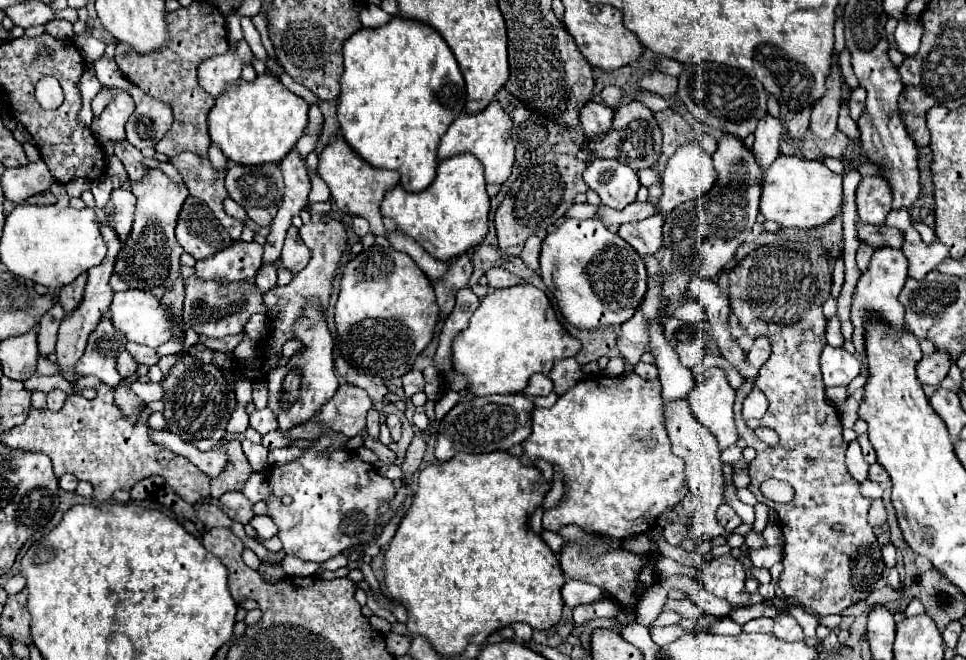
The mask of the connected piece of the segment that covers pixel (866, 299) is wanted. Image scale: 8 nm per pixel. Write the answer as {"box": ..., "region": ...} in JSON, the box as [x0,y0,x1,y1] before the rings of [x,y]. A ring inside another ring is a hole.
{"box":[851,248,907,354],"region":[[[875,248],[869,268],[865,272],[861,272],[861,278],[857,280],[857,288],[855,288],[855,296],[853,296],[853,306],[851,306],[851,322],[855,326],[853,332],[853,344],[857,348],[859,354],[863,354],[863,328],[865,322],[869,320],[869,316],[877,316],[883,318],[885,322],[893,324],[895,328],[903,328],[903,316],[905,316],[905,308],[901,308],[901,302],[897,300],[903,284],[907,280],[907,260],[905,254],[901,250],[893,250],[893,248]]]}

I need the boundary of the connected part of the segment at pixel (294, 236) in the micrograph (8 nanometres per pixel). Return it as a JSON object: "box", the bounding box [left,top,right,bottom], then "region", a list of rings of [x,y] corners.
{"box":[281,226,309,272],"region":[[[291,226],[287,230],[287,238],[285,238],[285,246],[283,246],[283,252],[281,252],[281,266],[287,268],[289,272],[299,272],[301,268],[305,268],[305,264],[309,262],[309,248],[301,242],[299,234],[297,234],[297,228]]]}

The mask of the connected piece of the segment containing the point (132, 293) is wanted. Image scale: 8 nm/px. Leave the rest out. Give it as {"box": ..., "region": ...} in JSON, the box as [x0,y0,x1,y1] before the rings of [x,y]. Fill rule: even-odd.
{"box":[111,290,171,348],"region":[[[123,290],[115,292],[113,304],[111,304],[111,322],[117,332],[121,332],[129,342],[137,342],[149,348],[157,348],[163,342],[171,340],[171,324],[165,316],[165,310],[161,302],[151,294],[143,290]]]}

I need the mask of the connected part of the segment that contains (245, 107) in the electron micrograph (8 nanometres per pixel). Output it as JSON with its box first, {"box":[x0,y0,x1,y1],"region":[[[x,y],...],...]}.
{"box":[209,74,309,166],"region":[[[269,74],[257,76],[253,82],[239,80],[235,86],[231,86],[223,96],[217,98],[213,110],[209,112],[209,136],[211,144],[219,146],[227,160],[241,164],[241,166],[261,166],[261,164],[279,164],[297,144],[301,136],[305,136],[305,128],[309,122],[309,104],[289,92],[279,78],[273,78]]]}

